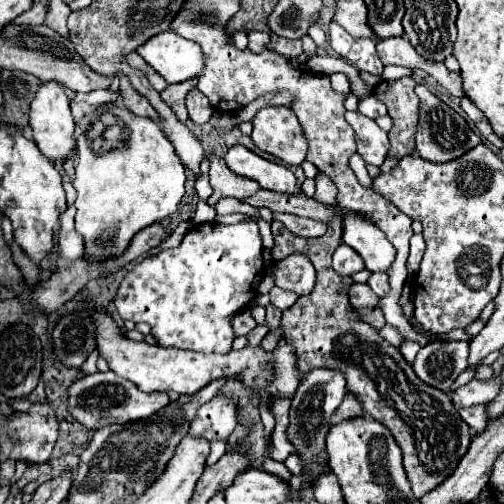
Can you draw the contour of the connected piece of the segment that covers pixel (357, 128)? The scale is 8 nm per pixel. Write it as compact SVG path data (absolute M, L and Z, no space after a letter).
M346 112L346 122L354 128L358 154L364 158L364 162L382 166L390 148L388 134L372 118L360 112Z

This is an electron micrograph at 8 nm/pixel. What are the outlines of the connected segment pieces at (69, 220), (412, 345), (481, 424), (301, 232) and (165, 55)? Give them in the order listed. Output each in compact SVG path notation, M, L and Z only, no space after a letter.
M70 206L62 216L60 216L60 236L58 236L58 248L60 256L66 260L78 260L84 258L84 240L80 234L74 230L74 206Z
M404 340L402 342L402 346L400 346L400 352L404 354L404 358L406 358L406 362L408 364L412 364L414 362L414 356L416 356L416 352L420 350L420 346L416 344L416 342L410 342L410 340Z
M484 404L470 406L470 408L460 408L460 416L464 418L464 422L476 434L482 434L486 430L486 426L488 426L488 414L484 414Z
M272 212L272 216L274 216L274 220L282 222L296 236L316 238L316 236L322 236L326 232L326 222L316 222L310 218L300 218L294 214L280 214L280 212Z
M160 32L136 48L136 52L168 82L178 84L198 78L204 68L204 56L196 42L174 32Z

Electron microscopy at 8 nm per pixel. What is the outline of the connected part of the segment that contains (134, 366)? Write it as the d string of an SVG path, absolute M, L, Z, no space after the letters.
M102 310L96 314L96 338L98 350L106 358L110 370L134 382L144 392L174 390L178 394L192 396L216 378L238 376L244 386L256 394L258 404L266 398L268 406L272 406L272 398L292 398L300 384L300 374L296 374L296 354L292 354L292 346L288 346L288 342L276 346L272 352L266 352L260 346L244 346L242 350L232 350L228 354L198 354L178 348L160 348L146 342L126 340L118 324Z

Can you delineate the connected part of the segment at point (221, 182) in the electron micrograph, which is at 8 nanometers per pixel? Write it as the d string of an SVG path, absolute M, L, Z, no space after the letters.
M208 154L208 160L210 160L210 186L214 190L214 194L208 198L210 206L214 206L222 196L242 200L246 196L252 196L260 188L250 178L242 178L232 170L228 170L226 162L216 154Z

